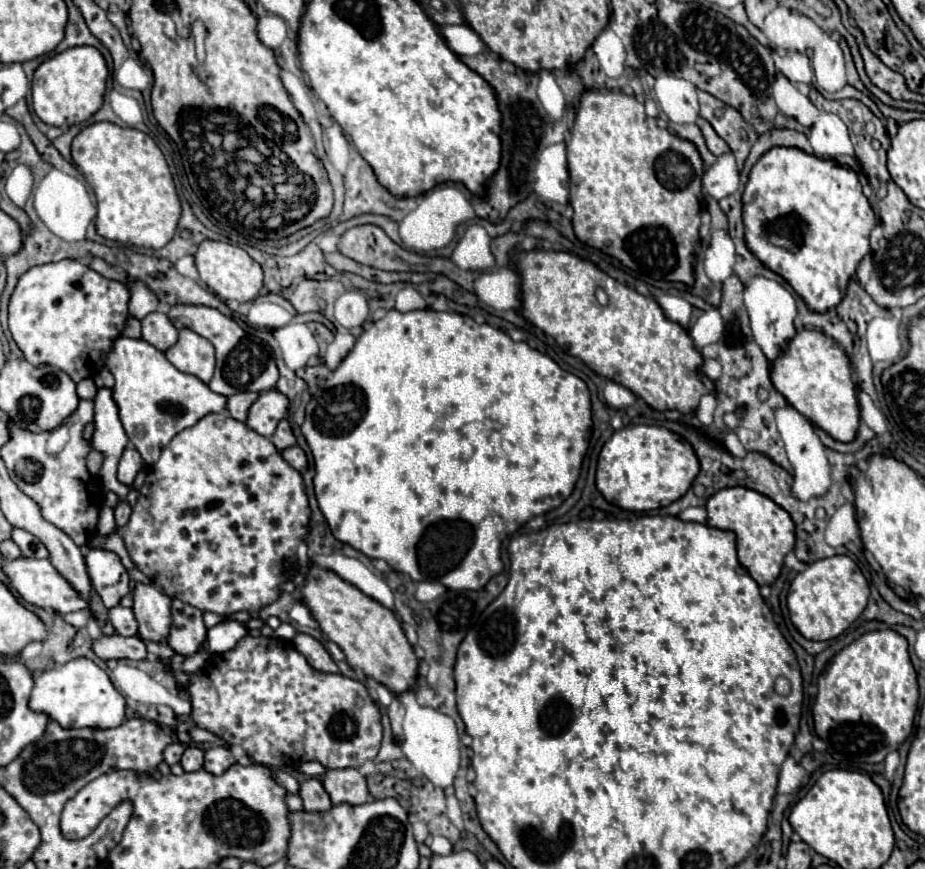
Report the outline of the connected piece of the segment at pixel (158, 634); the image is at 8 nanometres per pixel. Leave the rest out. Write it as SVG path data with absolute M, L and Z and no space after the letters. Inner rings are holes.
M137 585L133 591L133 613L139 623L139 635L145 641L167 641L171 629L171 597L155 585Z

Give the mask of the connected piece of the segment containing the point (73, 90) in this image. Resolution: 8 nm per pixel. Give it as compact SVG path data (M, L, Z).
M73 47L43 61L33 75L33 109L37 117L53 127L71 127L87 121L103 105L109 69L95 47Z

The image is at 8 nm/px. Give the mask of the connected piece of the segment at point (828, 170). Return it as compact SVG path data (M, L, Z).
M773 147L769 149L767 153L761 155L761 159L753 165L751 173L749 173L749 181L745 185L745 193L743 193L743 221L745 221L745 241L749 245L749 251L765 265L769 267L771 271L775 271L777 275L781 275L793 289L795 293L809 305L809 309L813 311L827 311L827 309L833 309L841 303L841 297L845 295L845 289L847 289L847 283L849 279L855 275L855 267L857 263L861 261L861 257L865 257L871 247L869 247L869 235L877 223L875 219L875 213L867 201L867 197L863 195L863 187L859 183L859 177L853 169L847 169L847 167L841 167L837 165L835 161L831 159L819 159L815 155L809 155L809 153L801 153L801 149L793 149L793 147Z

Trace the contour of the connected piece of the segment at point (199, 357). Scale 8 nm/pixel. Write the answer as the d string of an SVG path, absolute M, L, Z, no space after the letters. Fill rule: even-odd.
M191 329L179 331L179 341L165 351L167 359L183 373L199 377L203 383L209 383L215 371L215 349L211 341L197 335Z

